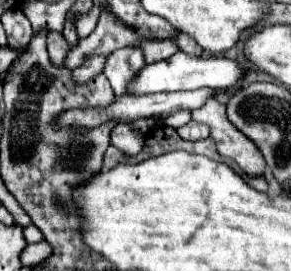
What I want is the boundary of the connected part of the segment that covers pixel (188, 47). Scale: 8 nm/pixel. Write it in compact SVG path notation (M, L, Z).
M186 33L174 37L174 41L180 45L180 49L182 49L184 53L190 53L190 55L202 55L202 51L204 51L204 49L202 49L190 35L186 35Z

